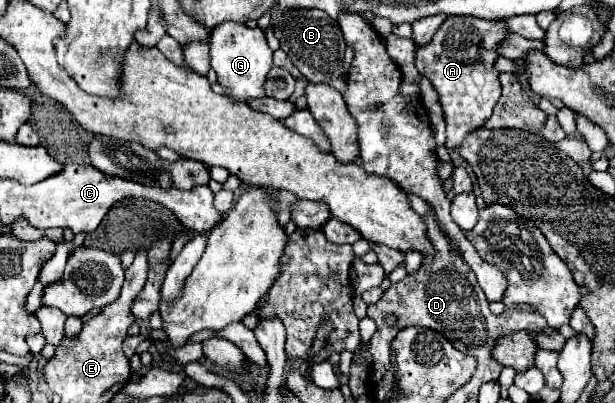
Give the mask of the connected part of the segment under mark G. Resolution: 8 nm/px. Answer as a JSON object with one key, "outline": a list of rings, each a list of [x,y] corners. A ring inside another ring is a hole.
{"outline":[[[227,21],[225,25],[217,25],[217,29],[213,29],[209,47],[211,67],[217,73],[217,83],[227,89],[227,97],[233,103],[249,103],[265,97],[265,79],[273,67],[273,51],[267,45],[261,29],[249,29],[247,25]]]}

